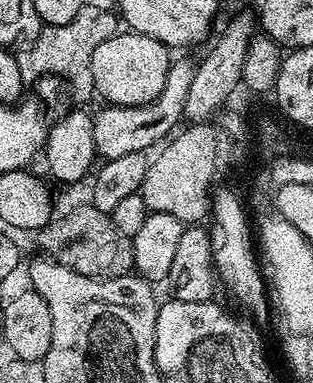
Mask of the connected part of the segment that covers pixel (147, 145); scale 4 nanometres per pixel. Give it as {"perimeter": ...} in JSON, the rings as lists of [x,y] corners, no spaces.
{"perimeter":[[[173,59],[168,66],[166,86],[162,94],[158,94],[158,98],[151,104],[142,106],[108,104],[100,113],[97,111],[92,118],[97,157],[109,160],[119,158],[121,154],[148,152],[155,149],[177,127],[175,124],[184,120],[186,94],[190,94],[190,82],[194,82],[195,73],[196,64],[193,61]]]}

